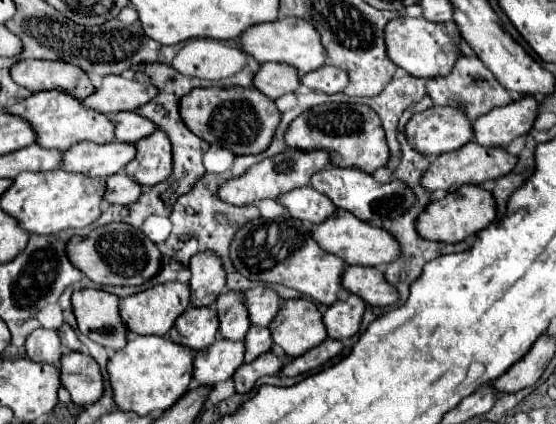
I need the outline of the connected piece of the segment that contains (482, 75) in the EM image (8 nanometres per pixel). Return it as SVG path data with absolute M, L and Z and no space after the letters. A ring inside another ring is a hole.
M461 55L457 59L457 63L449 75L433 77L427 81L427 95L433 99L433 105L447 105L447 107L461 109L471 121L489 113L495 107L509 105L513 101L511 93L499 85L495 75L477 57L465 57L465 55Z

